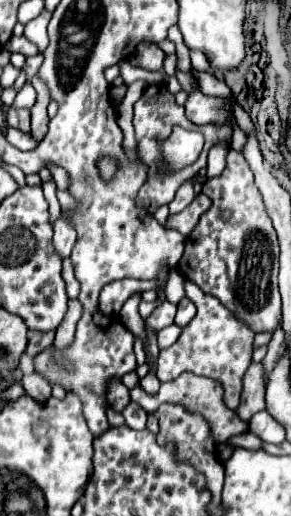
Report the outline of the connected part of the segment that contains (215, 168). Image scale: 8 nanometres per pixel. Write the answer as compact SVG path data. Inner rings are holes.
M220 143L218 147L212 147L208 153L208 167L206 167L206 179L212 179L216 175L220 175L226 167L226 153L228 153L230 145Z

